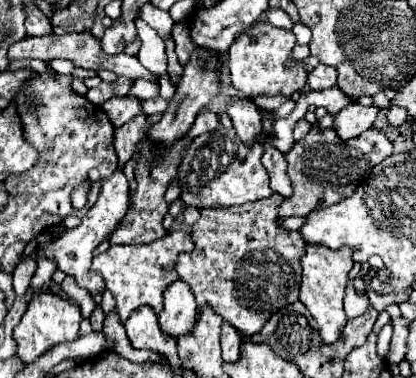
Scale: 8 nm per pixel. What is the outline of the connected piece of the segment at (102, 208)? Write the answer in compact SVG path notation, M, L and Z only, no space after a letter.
M115 169L115 173L101 181L101 191L99 191L99 197L95 201L95 205L87 211L87 215L81 219L81 225L75 227L75 229L69 229L69 231L63 231L61 237L49 241L49 243L41 243L33 257L37 259L39 255L41 257L49 257L49 259L55 259L59 269L73 275L77 279L77 285L87 289L89 293L95 293L95 291L105 291L105 283L103 283L103 277L97 275L97 273L91 273L91 259L93 259L93 249L113 231L113 227L123 219L123 215L127 213L129 209L129 181L123 173L123 169Z

